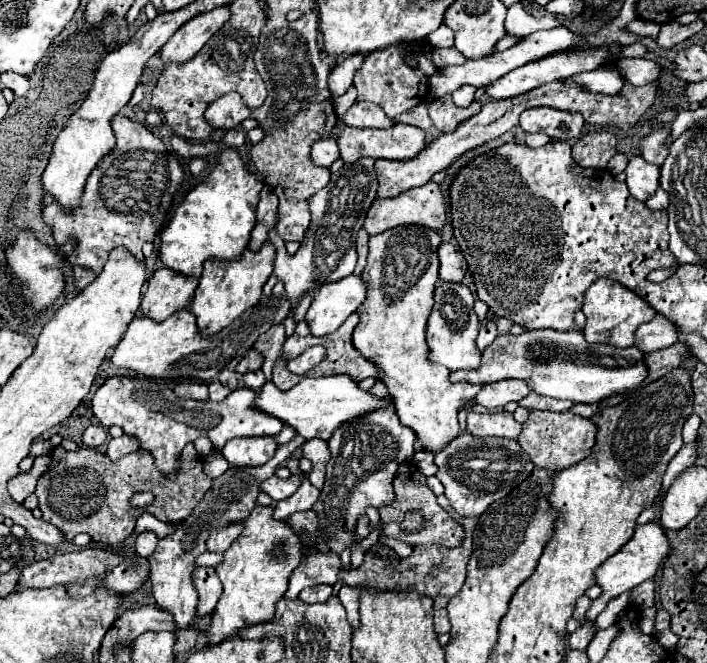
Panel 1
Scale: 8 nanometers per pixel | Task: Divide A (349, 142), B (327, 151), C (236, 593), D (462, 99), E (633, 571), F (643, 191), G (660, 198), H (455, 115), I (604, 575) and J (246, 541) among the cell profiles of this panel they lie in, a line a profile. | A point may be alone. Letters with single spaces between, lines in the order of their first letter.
A
B
C J
D
E I
F
G
H

